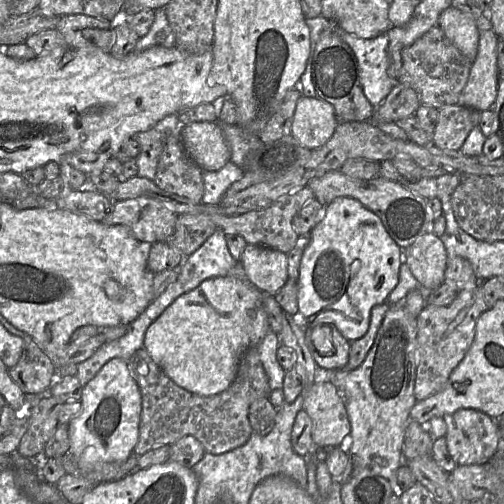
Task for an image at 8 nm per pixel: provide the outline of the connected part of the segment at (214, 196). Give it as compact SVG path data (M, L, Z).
M232 161L227 162L220 170L203 171L204 192L202 202L211 205L219 204L226 190L243 176L243 169Z

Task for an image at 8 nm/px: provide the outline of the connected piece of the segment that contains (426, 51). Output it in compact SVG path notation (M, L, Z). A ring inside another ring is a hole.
M437 25L403 49L402 67L396 82L408 84L417 92L423 104L439 109L458 103L472 65L473 61L464 56Z

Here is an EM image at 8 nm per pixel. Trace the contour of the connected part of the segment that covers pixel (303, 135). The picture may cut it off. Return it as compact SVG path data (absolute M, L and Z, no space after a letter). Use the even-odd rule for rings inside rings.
M302 95L296 103L291 132L302 146L315 150L332 137L337 124L332 104Z

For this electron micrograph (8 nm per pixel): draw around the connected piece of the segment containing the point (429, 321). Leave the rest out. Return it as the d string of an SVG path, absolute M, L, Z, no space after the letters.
M480 284L460 291L448 306L426 305L423 308L417 317L414 385L417 401L433 396L444 388L451 373L462 361L474 340L479 317L488 309Z

